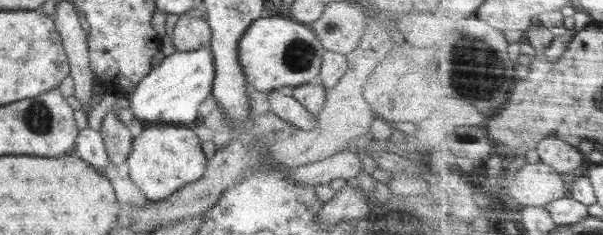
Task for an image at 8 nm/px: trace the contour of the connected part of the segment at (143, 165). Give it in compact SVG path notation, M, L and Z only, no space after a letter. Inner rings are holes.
M152 123L144 125L139 136L135 136L126 162L129 178L140 187L148 201L168 199L184 184L194 182L206 169L206 158L201 140L193 128L180 124Z

